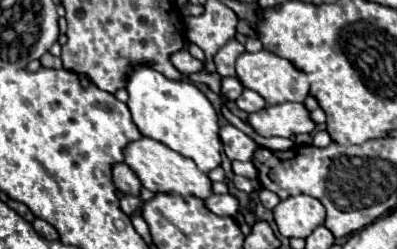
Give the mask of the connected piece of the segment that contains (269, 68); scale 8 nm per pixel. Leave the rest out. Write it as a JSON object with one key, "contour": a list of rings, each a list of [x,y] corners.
{"contour":[[[259,51],[259,53],[243,53],[237,59],[237,77],[243,83],[245,89],[253,89],[257,91],[267,105],[279,105],[279,103],[287,103],[287,101],[299,101],[303,103],[305,97],[309,95],[309,79],[305,75],[305,71],[297,71],[297,67],[293,67],[293,63],[289,63],[287,59],[273,55],[271,51]]]}

